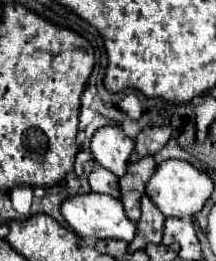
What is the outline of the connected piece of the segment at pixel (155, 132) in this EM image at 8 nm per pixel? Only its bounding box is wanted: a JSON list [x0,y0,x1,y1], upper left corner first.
[136,127,170,157]

